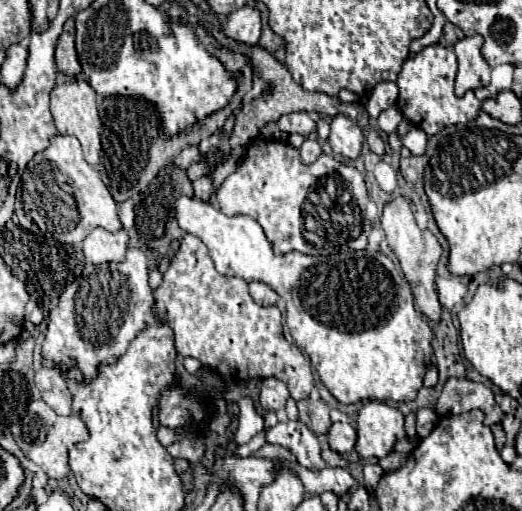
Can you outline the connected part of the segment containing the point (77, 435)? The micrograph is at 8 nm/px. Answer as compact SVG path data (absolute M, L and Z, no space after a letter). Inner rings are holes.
M35 400L29 404L27 416L21 420L21 434L17 436L17 444L29 460L33 460L39 468L43 468L43 472L49 478L61 480L69 474L69 464L67 464L69 446L75 442L83 442L87 438L89 438L89 432L81 418L57 416L53 408L49 408L43 400Z

